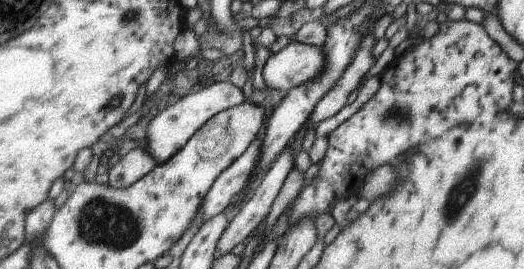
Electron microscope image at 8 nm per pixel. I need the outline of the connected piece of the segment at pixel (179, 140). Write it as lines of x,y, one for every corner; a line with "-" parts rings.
217,82
197,93
183,97
179,102
159,113
148,129
147,148
160,164
167,163
178,154
215,115
227,111
232,107
241,105
247,101
243,88
237,87
232,82

